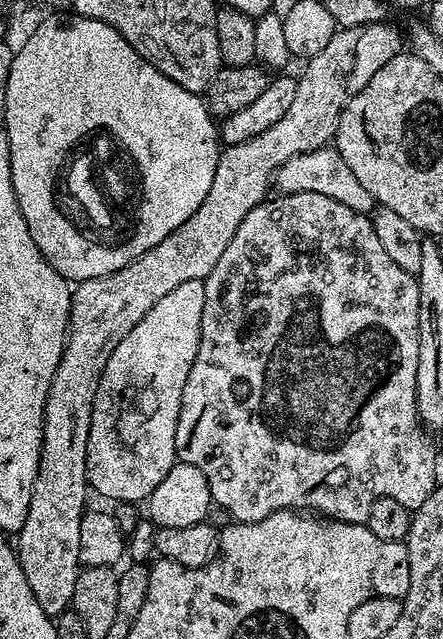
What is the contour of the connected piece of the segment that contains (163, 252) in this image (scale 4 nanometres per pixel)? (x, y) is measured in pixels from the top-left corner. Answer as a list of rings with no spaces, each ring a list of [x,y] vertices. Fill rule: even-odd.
[[[387,20],[367,22],[363,26],[345,26],[336,29],[333,40],[329,40],[329,44],[325,44],[325,48],[321,48],[321,52],[317,52],[312,58],[306,59],[304,66],[307,67],[304,68],[303,75],[298,75],[297,96],[293,96],[293,104],[289,104],[289,112],[285,112],[285,116],[281,116],[281,120],[277,120],[277,124],[273,124],[273,128],[265,128],[265,132],[261,132],[261,136],[253,136],[241,144],[227,146],[226,149],[220,153],[219,159],[217,160],[217,168],[213,172],[213,184],[209,188],[209,192],[205,196],[201,208],[197,208],[197,212],[193,212],[193,216],[189,216],[189,220],[185,220],[185,224],[181,224],[181,228],[177,228],[172,234],[165,236],[165,240],[161,240],[161,244],[149,248],[149,252],[145,252],[140,258],[133,260],[125,268],[121,268],[117,272],[113,272],[104,278],[90,278],[89,280],[78,283],[78,285],[74,287],[71,295],[71,324],[67,332],[67,344],[63,347],[63,355],[57,364],[57,372],[51,381],[51,387],[47,393],[45,408],[43,409],[43,450],[39,454],[37,480],[33,484],[33,496],[29,500],[27,519],[21,529],[17,531],[17,553],[19,555],[21,568],[25,572],[25,580],[29,580],[29,588],[33,588],[33,594],[37,596],[37,602],[41,604],[41,608],[47,614],[59,616],[70,607],[73,588],[77,584],[77,576],[81,569],[81,563],[79,561],[79,545],[81,544],[81,520],[85,513],[85,507],[88,505],[88,503],[86,504],[87,494],[89,495],[89,483],[87,481],[87,445],[89,444],[89,432],[91,431],[93,400],[97,396],[97,388],[99,387],[99,382],[103,378],[103,369],[109,364],[109,360],[113,356],[117,344],[121,344],[121,340],[125,340],[125,336],[129,336],[129,332],[133,332],[133,328],[136,324],[145,317],[149,312],[149,308],[153,308],[153,304],[157,304],[157,300],[161,300],[161,296],[169,296],[169,292],[173,292],[173,288],[177,288],[181,284],[189,284],[189,280],[203,282],[209,276],[209,272],[213,272],[217,260],[221,260],[221,252],[225,252],[229,240],[233,240],[233,232],[237,232],[241,220],[245,220],[245,216],[249,216],[249,212],[252,208],[268,197],[269,191],[273,186],[273,175],[275,171],[278,170],[279,166],[285,164],[293,156],[304,154],[305,152],[313,152],[317,148],[328,145],[328,143],[334,139],[335,129],[339,123],[339,117],[341,116],[341,112],[349,104],[349,100],[353,100],[353,96],[357,96],[357,92],[361,92],[361,88],[365,88],[365,84],[369,84],[369,80],[373,80],[373,76],[377,76],[377,72],[381,68],[385,68],[385,64],[389,64],[389,60],[393,60],[393,56],[400,54],[404,49],[404,46],[404,35],[402,38],[402,36],[399,35],[398,28],[390,26],[390,24],[387,23]]]

